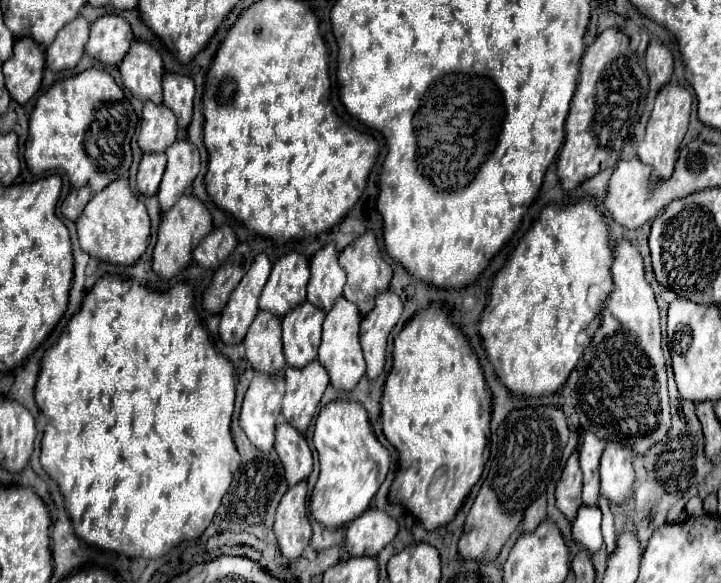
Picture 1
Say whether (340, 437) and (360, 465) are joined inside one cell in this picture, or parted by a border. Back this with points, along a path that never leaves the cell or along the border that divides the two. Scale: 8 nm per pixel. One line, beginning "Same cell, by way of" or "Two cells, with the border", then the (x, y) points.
Same cell, by way of (351, 443)

